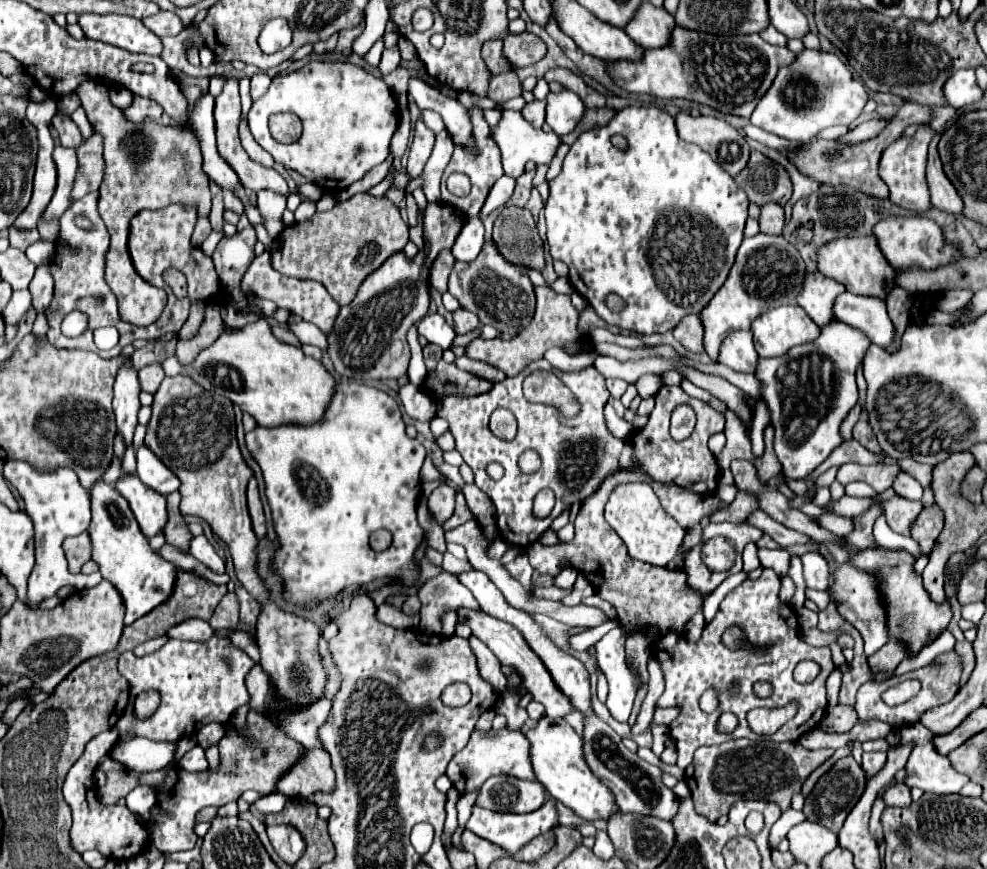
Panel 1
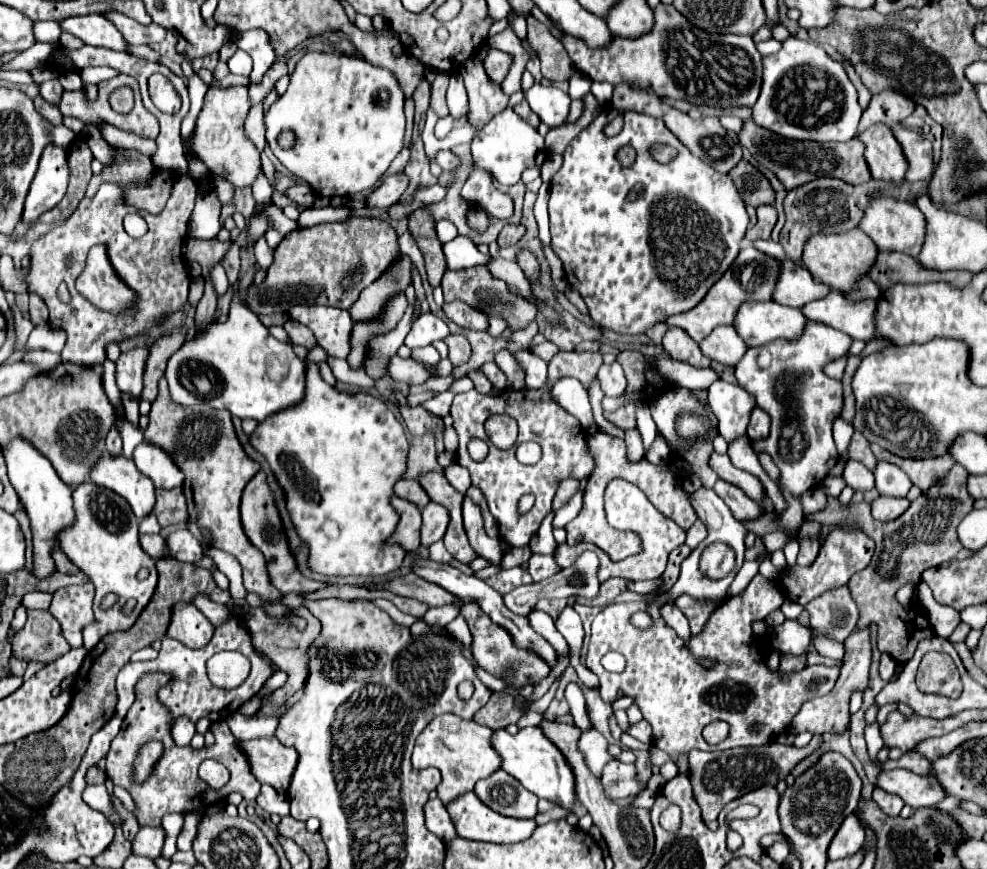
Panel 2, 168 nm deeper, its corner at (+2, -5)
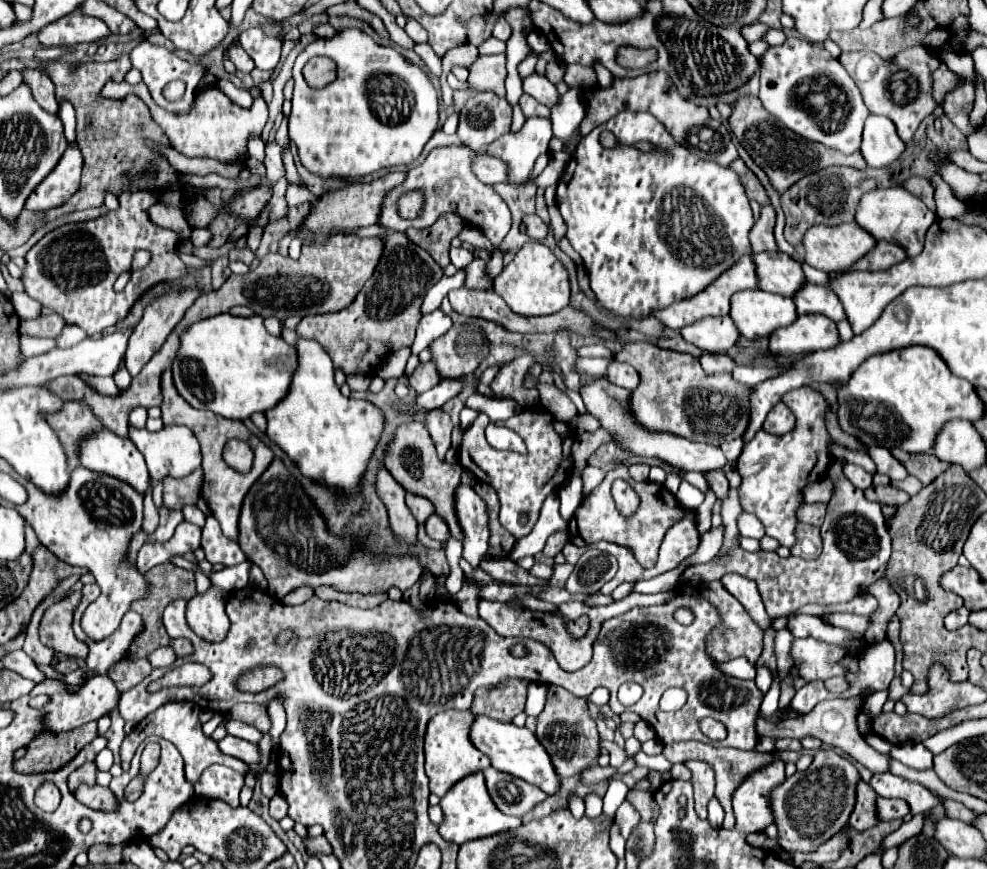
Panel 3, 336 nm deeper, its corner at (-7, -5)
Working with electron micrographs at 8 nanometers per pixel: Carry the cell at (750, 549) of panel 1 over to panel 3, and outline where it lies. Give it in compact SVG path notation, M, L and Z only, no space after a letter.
M743 511L737 517L737 527L739 527L739 533L745 535L745 537L751 537L751 535L755 535L757 539L763 537L763 523L755 515L751 515L751 513Z

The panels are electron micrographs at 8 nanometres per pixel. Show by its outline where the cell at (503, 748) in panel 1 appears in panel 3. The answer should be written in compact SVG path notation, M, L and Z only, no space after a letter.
M441 711L433 715L427 723L425 733L425 771L429 777L431 793L443 797L459 779L471 775L473 771L483 771L491 763L469 743L469 723L473 721L471 711Z

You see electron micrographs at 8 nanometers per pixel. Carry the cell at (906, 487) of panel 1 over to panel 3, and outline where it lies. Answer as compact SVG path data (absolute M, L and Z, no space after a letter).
M869 447L869 457L875 461L877 473L889 475L891 481L899 481L899 479L907 477L907 469L891 455L889 449L885 449L885 447Z

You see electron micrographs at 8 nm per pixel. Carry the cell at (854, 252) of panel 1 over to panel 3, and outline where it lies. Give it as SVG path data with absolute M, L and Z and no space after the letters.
M855 221L851 223L841 223L841 225L815 225L809 227L805 237L803 237L803 259L815 269L821 271L845 271L849 263L857 261L861 255L871 251L875 247L873 235L869 235L865 229L861 229Z

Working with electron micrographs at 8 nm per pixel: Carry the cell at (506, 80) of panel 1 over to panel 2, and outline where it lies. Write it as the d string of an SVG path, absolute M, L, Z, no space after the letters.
M478 57L468 59L468 63L464 63L464 67L460 67L458 73L464 79L468 99L470 99L468 119L478 127L482 127L488 119L492 119L492 115L500 113L508 105L510 97L502 91L498 83L492 83L488 79Z

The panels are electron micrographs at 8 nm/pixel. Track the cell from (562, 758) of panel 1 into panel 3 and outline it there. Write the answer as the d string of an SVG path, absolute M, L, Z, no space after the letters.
M475 715L469 739L481 753L485 753L489 757L489 761L495 769L521 777L521 779L541 787L547 795L553 795L559 789L557 773L553 771L553 763L551 763L547 751L541 747L535 733L531 733L527 727L517 727L513 723L501 723L491 717L485 717L485 715Z

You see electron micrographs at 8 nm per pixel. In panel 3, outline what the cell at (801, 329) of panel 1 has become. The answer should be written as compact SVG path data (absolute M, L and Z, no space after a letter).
M761 289L737 291L731 297L729 315L739 333L749 341L769 337L773 329L791 325L797 319L791 297L775 295Z

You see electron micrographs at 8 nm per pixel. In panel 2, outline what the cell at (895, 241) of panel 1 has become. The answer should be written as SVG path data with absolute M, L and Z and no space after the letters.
M874 199L860 221L860 229L876 243L878 251L900 251L910 257L918 257L926 237L926 217L916 205L896 199Z

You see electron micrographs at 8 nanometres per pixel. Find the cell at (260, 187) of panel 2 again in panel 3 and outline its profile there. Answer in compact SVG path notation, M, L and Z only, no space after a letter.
M251 133L249 141L247 141L247 153L249 153L249 157L263 161L265 159L265 151L263 149L265 149L265 143L261 141L261 137L255 135L255 133Z

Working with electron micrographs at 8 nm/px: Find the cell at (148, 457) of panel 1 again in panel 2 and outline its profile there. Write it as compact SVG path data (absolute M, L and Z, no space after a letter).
M142 441L134 451L134 463L140 473L152 479L156 489L174 489L184 481L182 471L156 445Z

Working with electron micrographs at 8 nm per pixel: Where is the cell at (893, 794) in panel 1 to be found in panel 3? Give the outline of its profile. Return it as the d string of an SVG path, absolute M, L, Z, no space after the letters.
M877 799L875 801L877 821L903 819L909 813L909 805L903 799Z

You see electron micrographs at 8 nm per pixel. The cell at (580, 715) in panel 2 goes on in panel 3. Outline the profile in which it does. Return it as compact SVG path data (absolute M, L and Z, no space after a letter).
M601 740L600 744L607 749L609 757L611 757L609 765L611 765L611 767L621 767L621 763L627 759L627 757L625 757L625 751L623 751L621 747L617 747L613 741Z

